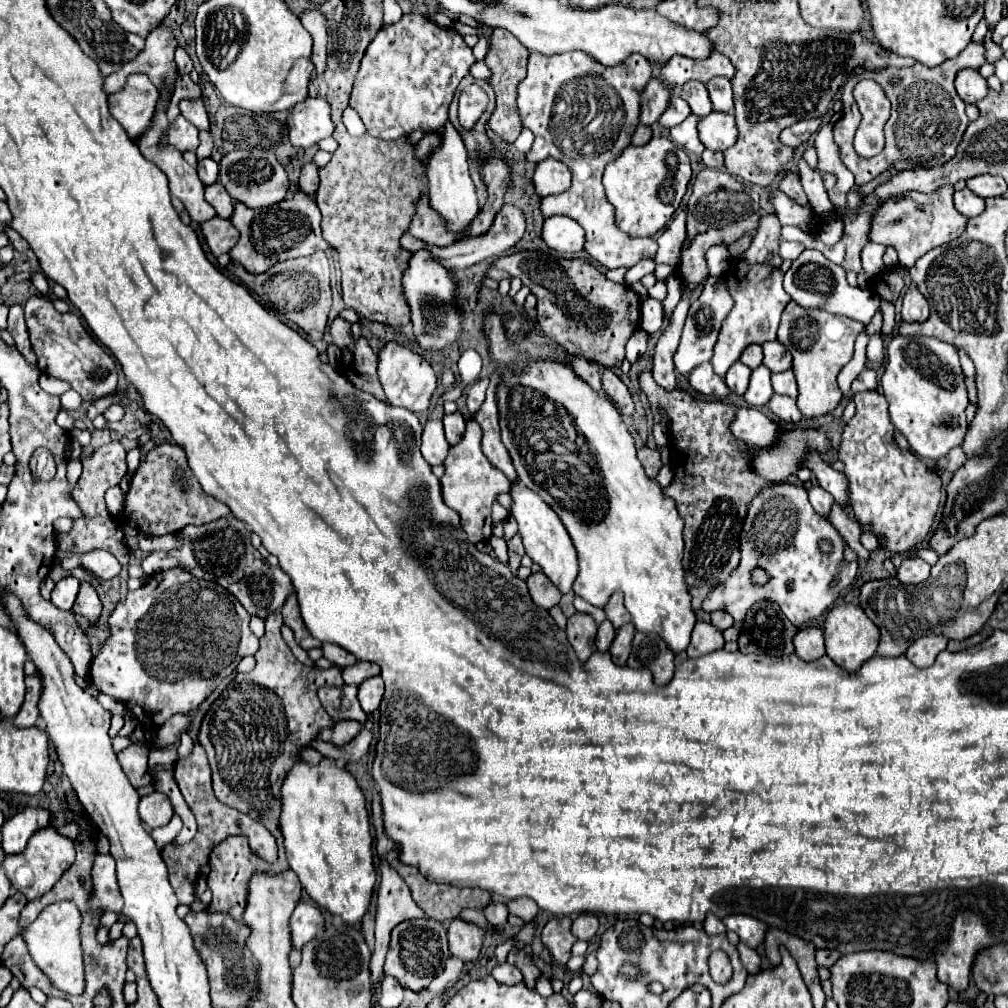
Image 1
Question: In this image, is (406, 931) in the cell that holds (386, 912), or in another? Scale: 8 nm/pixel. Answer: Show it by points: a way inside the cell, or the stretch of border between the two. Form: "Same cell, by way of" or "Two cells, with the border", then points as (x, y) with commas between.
Two cells, with the border (384, 974), (384, 961), (393, 928), (401, 922), (425, 917)

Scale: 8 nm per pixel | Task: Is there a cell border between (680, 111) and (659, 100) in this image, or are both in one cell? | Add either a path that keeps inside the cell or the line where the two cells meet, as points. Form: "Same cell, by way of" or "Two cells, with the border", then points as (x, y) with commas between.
Two cells, with the border (658, 122), (659, 118), (661, 117), (661, 114), (663, 114), (663, 112), (665, 112), (665, 110), (669, 107), (672, 95), (676, 91)

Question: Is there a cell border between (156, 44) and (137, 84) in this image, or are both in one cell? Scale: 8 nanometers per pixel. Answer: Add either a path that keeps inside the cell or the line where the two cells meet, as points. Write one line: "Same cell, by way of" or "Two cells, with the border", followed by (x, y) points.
Two cells, with the border (108, 95), (118, 92), (118, 89), (125, 85), (130, 75), (136, 73), (146, 74), (160, 92), (160, 100), (158, 105), (156, 105), (157, 110)

